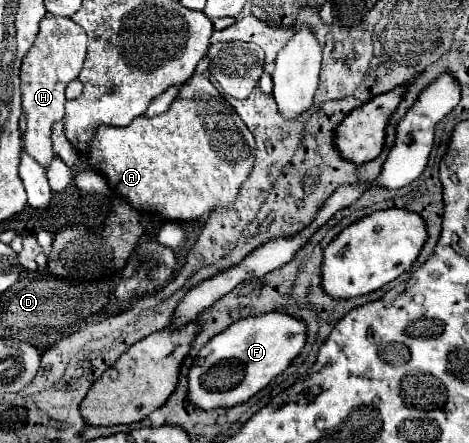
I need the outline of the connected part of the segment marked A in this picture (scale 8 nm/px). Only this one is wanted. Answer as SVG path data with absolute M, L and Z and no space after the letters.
M194 74L192 78L186 80L186 84L180 86L178 90L178 96L172 100L170 108L160 114L160 116L154 116L154 118L148 118L148 116L138 116L134 122L130 122L128 126L98 126L100 130L92 136L92 142L86 150L86 158L92 166L92 170L104 174L104 178L108 180L108 186L112 188L114 194L118 194L120 198L124 198L128 204L134 206L134 210L140 210L140 212L156 212L160 214L162 218L166 220L200 220L200 218L206 218L206 214L210 212L216 212L216 210L224 210L224 208L230 208L232 202L236 200L238 192L240 192L240 186L244 184L244 180L248 178L248 174L252 172L252 166L254 166L254 152L256 152L256 144L254 144L254 136L252 132L248 130L248 126L242 122L242 118L236 114L236 110L226 102L226 98L214 88L214 84L204 76L204 74Z

